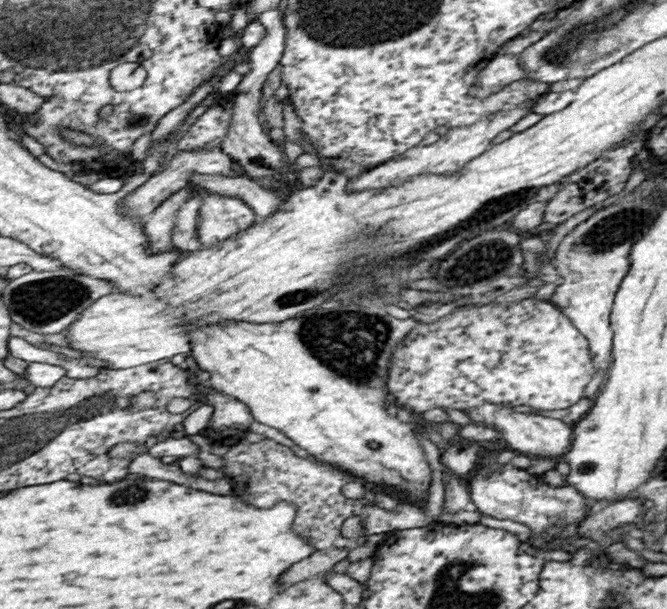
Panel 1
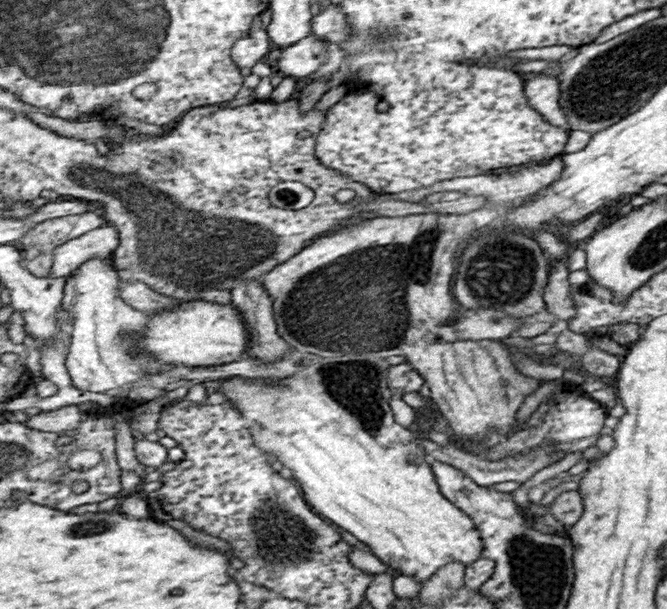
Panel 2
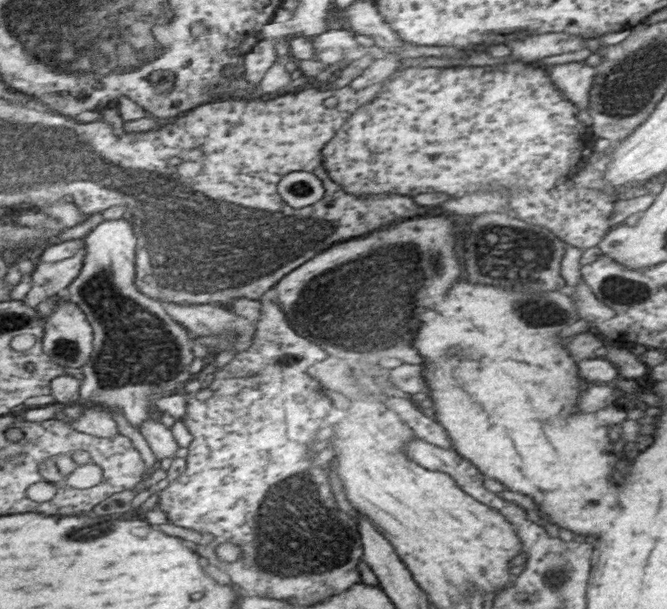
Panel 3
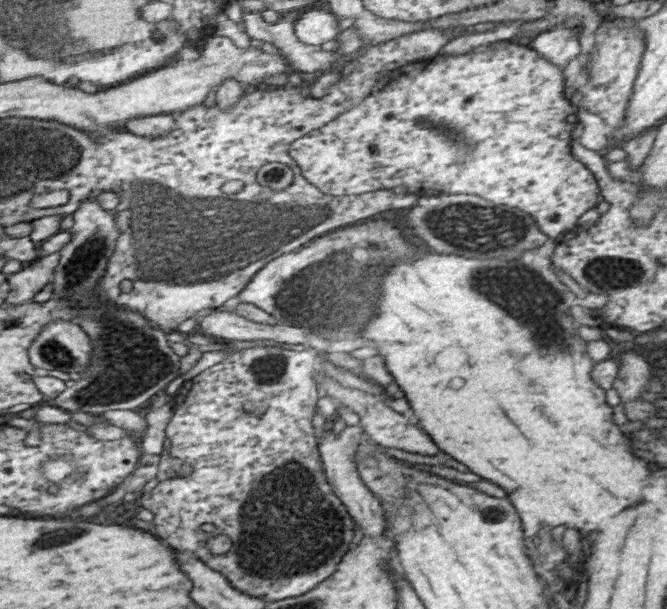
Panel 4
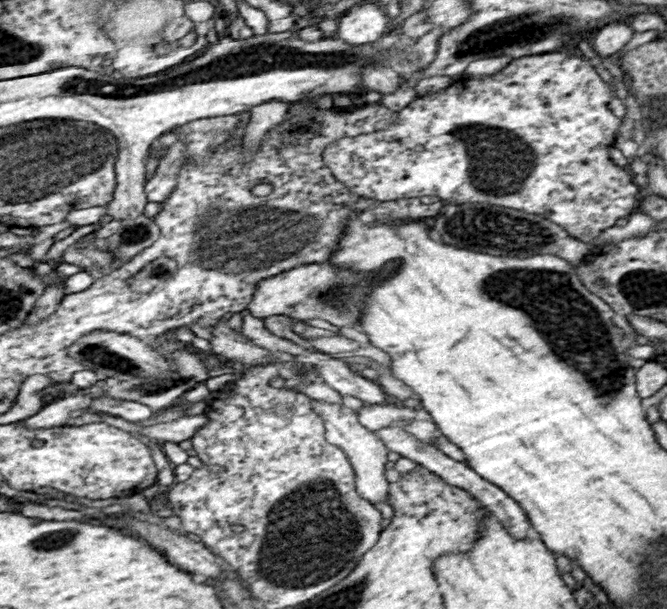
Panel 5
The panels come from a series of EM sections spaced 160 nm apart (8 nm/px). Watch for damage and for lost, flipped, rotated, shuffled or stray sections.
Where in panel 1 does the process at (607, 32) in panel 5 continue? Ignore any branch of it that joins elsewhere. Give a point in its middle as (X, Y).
(503, 70)

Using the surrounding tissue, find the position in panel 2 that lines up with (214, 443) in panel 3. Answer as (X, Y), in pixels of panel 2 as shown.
(196, 445)

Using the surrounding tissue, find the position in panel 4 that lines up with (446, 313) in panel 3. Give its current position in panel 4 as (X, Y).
(426, 298)

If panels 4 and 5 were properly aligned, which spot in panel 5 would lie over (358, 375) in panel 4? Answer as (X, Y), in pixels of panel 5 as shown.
(385, 380)

